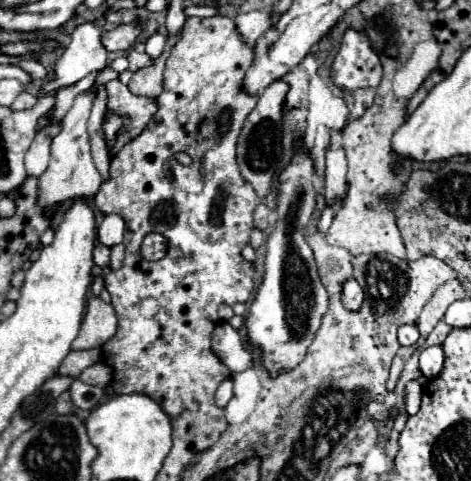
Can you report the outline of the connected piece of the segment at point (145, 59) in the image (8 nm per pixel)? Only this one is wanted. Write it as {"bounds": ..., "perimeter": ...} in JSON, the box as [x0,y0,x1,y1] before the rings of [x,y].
{"bounds":[128,50,154,72],"perimeter":[[[130,50],[130,54],[128,54],[128,62],[130,62],[130,70],[132,70],[132,72],[136,72],[138,68],[144,68],[144,66],[154,64],[154,58],[150,58],[146,52]]]}

